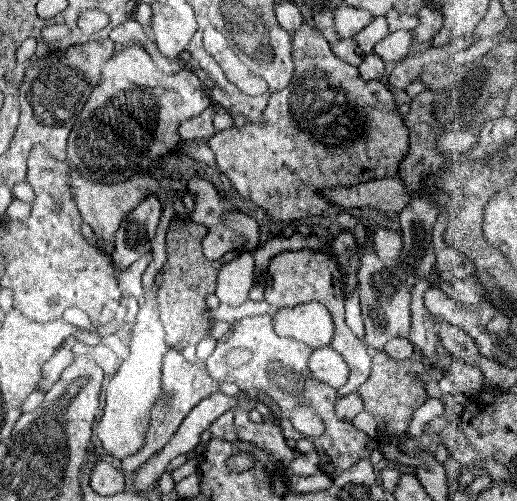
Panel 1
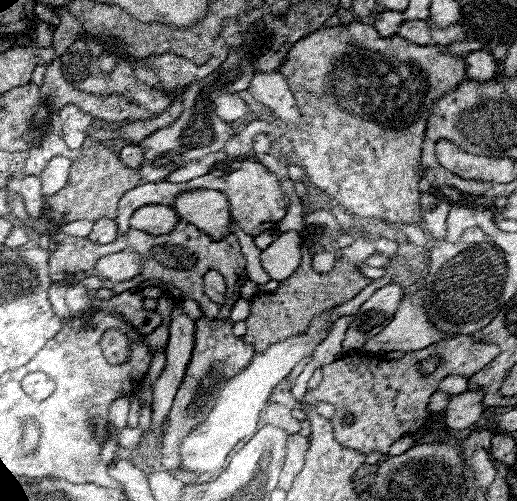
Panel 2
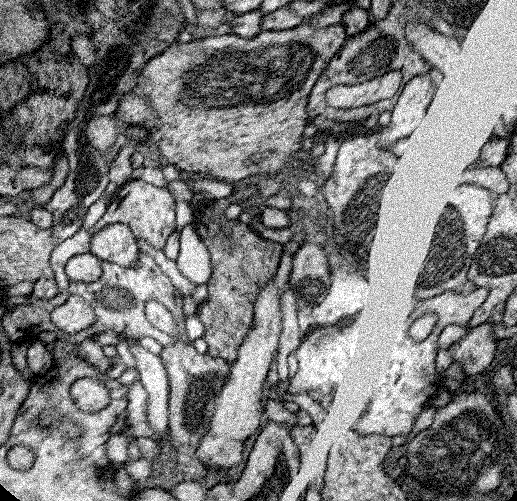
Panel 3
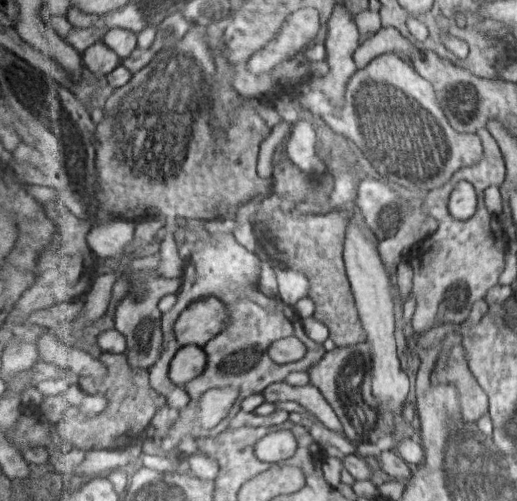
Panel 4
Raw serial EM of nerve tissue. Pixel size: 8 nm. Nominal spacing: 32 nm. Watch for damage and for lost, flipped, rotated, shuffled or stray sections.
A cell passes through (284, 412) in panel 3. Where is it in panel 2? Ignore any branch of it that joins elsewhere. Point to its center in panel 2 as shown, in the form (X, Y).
(278, 414)

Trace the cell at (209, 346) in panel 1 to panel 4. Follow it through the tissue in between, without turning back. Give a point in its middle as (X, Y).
(315, 330)

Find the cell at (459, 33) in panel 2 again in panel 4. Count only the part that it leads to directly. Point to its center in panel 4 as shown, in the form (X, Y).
(145, 39)

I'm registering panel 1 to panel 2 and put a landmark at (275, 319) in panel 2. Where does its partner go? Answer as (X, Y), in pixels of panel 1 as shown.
(183, 315)

